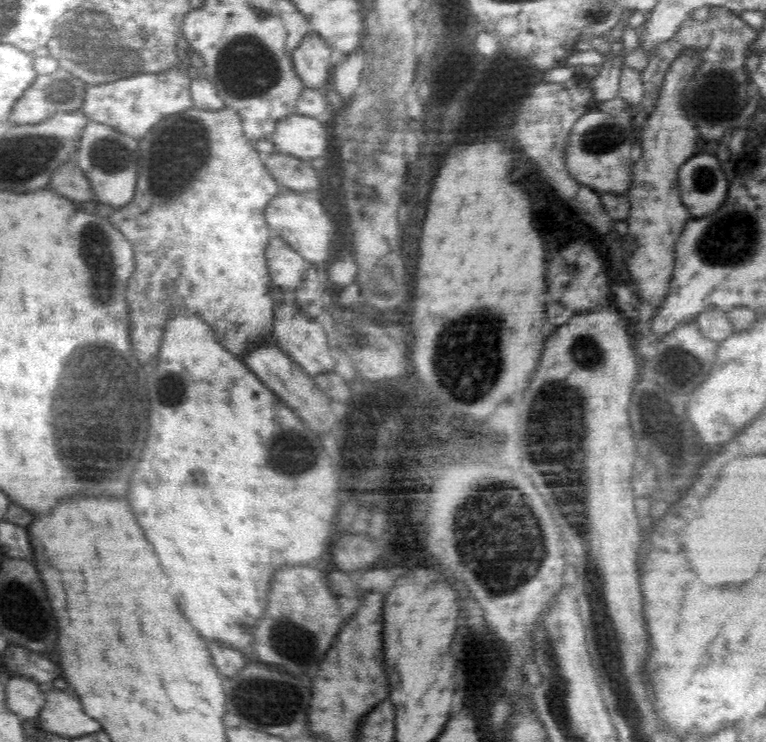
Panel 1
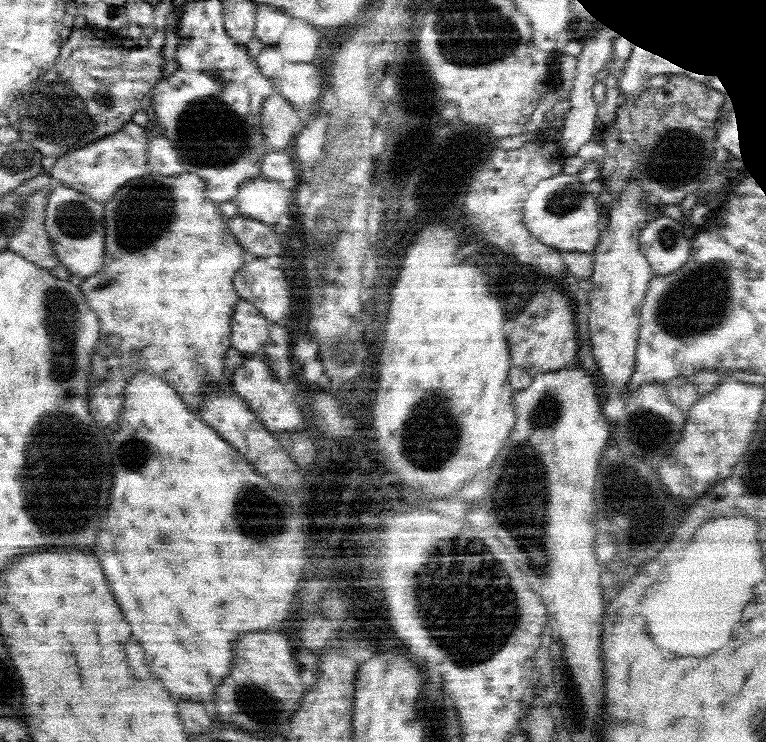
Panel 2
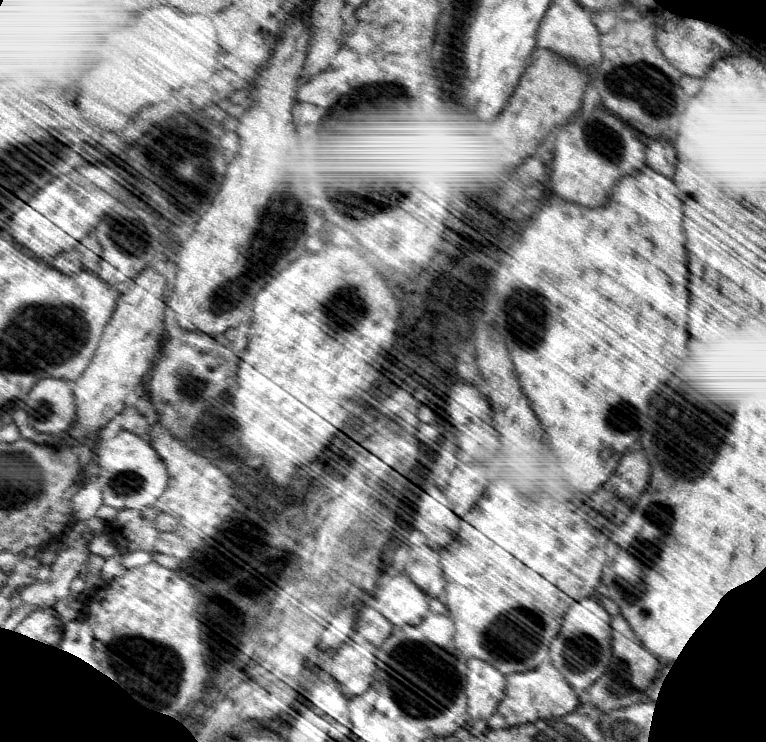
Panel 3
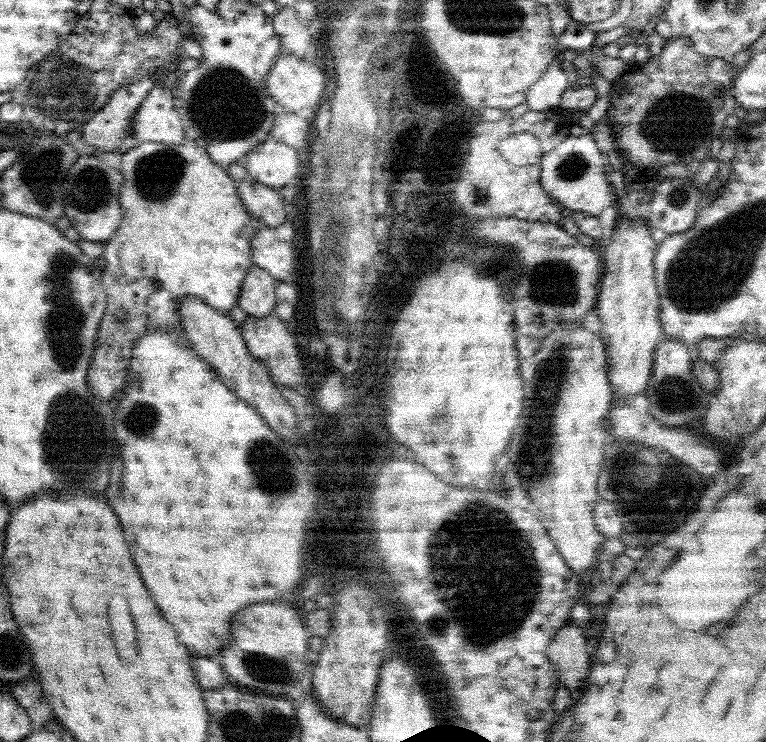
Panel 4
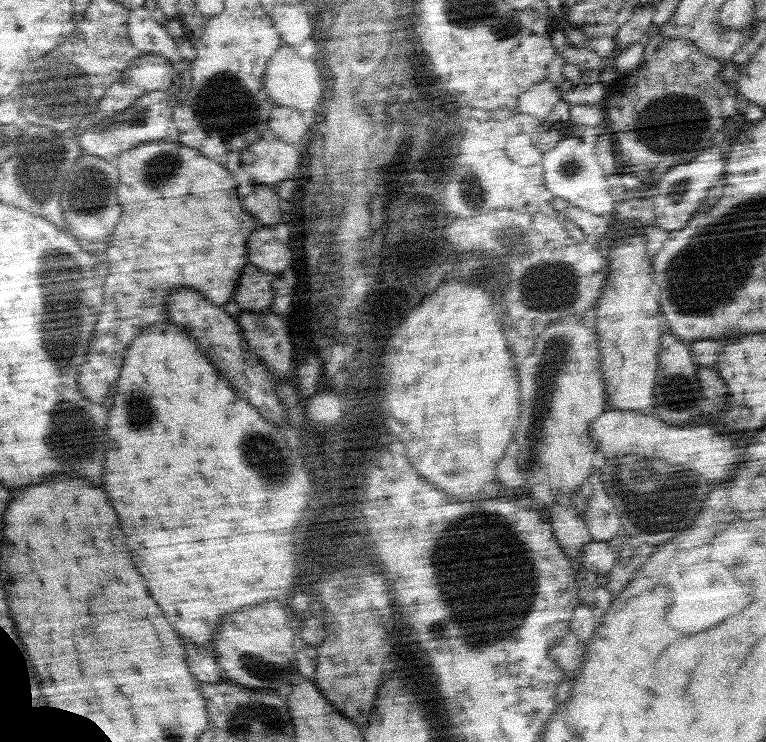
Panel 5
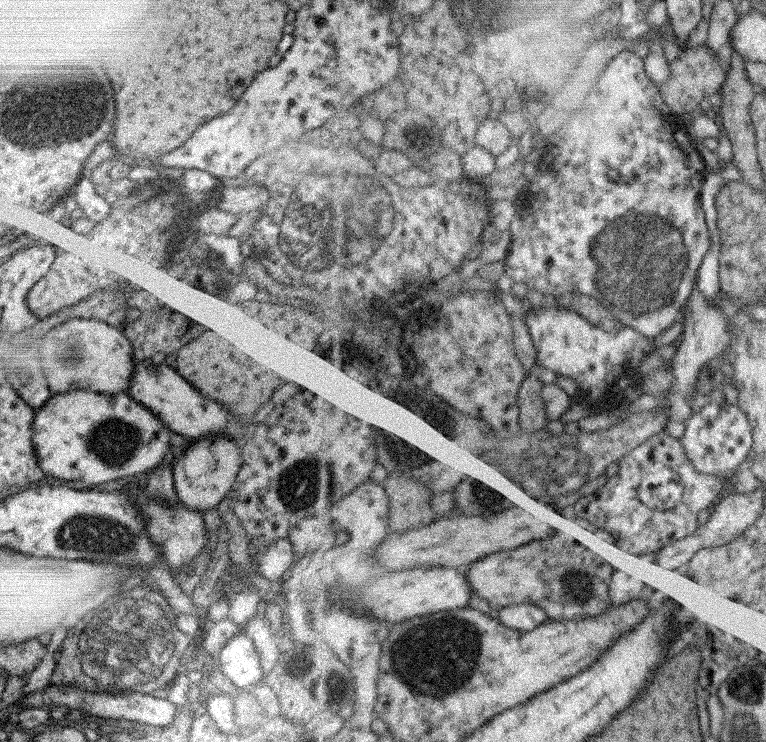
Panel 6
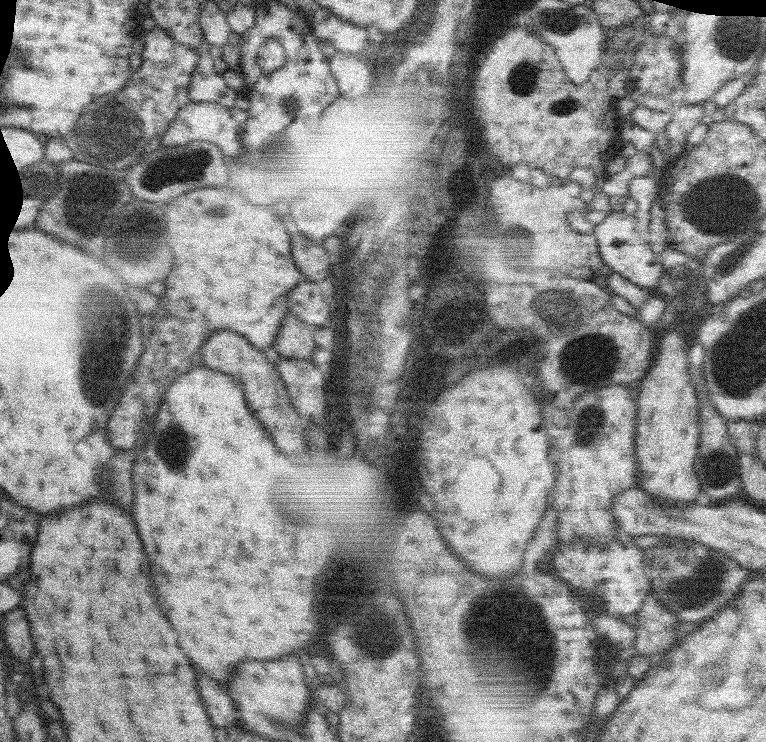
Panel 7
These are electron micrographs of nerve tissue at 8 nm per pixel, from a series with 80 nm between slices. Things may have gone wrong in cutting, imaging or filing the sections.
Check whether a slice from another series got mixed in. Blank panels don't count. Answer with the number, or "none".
6

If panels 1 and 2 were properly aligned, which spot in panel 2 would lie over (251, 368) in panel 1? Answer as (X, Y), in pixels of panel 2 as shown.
(218, 434)

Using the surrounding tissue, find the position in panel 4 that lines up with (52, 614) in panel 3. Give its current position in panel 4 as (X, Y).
(591, 17)

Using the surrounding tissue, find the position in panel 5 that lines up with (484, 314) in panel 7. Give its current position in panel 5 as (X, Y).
(438, 249)

